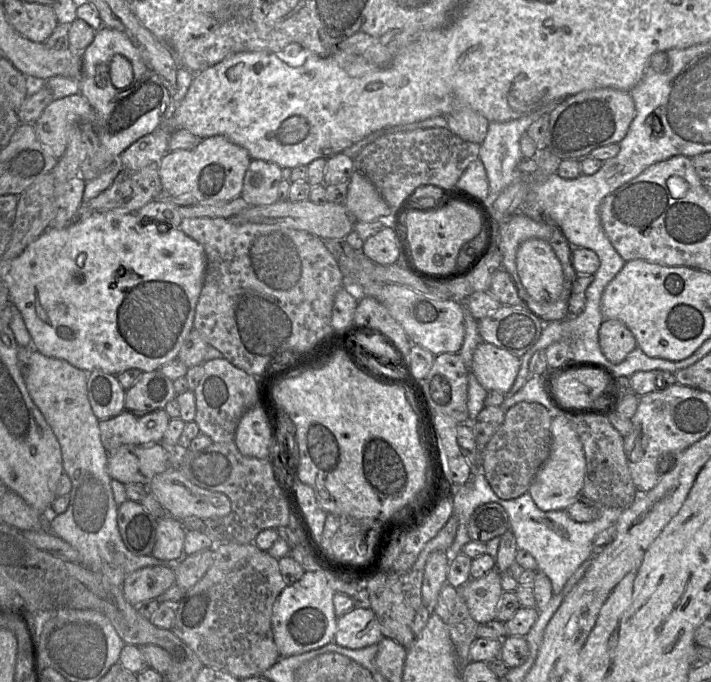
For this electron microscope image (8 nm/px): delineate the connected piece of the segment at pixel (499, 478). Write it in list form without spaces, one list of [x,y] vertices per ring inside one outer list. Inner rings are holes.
[[[525,401],[505,412],[503,422],[482,452],[482,472],[499,498],[511,500],[528,491],[537,470],[549,455],[554,413],[539,403]]]

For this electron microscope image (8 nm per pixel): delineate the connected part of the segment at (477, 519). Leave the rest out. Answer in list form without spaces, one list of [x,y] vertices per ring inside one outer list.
[[[490,502],[478,506],[468,523],[470,540],[486,543],[500,537],[509,530],[509,519],[505,509],[498,503]]]

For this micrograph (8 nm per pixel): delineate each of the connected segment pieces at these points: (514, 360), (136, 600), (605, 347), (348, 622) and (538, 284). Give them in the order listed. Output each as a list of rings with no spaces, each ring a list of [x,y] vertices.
[[[480,342],[473,352],[473,373],[486,391],[507,394],[521,366],[521,359],[487,342]]]
[[[170,565],[144,567],[129,574],[123,582],[123,594],[128,603],[138,606],[141,602],[157,599],[175,583],[174,568]]]
[[[603,320],[598,330],[598,341],[605,358],[621,363],[637,347],[636,339],[627,326],[619,320]]]
[[[353,608],[337,619],[334,643],[358,650],[377,645],[383,635],[379,622],[370,608]]]
[[[529,239],[516,254],[517,273],[526,292],[538,303],[556,301],[563,288],[561,264],[548,241]]]

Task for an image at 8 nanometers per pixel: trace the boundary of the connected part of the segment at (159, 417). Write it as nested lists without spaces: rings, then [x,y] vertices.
[[[125,409],[115,417],[99,421],[100,438],[107,453],[122,445],[161,443],[169,420],[164,409],[150,413],[133,413]]]

